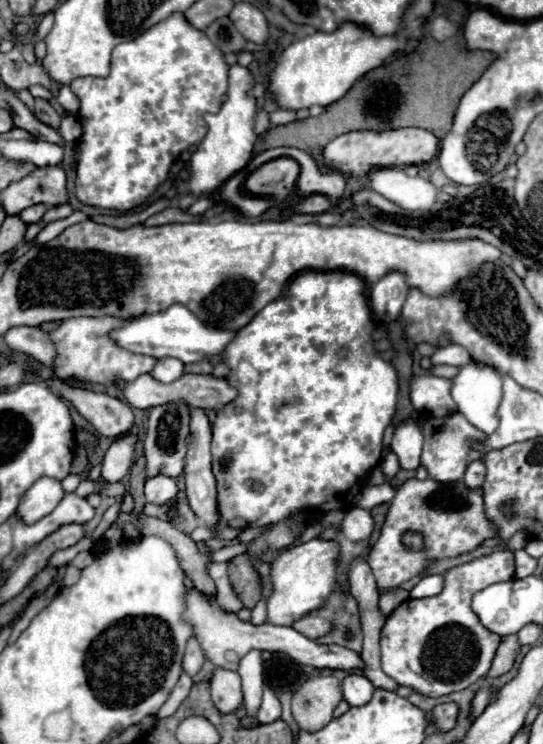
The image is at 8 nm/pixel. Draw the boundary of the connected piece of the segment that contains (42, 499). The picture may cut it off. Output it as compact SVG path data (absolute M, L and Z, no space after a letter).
M40 478L22 496L16 514L24 520L24 524L34 524L40 518L48 516L58 506L62 496L64 496L64 490L62 490L58 480L54 480L54 478Z

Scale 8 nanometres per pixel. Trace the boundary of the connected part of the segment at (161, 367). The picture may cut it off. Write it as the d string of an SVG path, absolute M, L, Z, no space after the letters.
M164 358L158 360L152 368L152 376L160 382L174 382L184 374L184 364L176 358Z

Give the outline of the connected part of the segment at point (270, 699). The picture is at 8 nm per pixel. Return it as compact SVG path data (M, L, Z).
M264 686L264 698L262 698L262 706L260 706L256 718L260 724L270 724L280 718L280 702L268 686Z

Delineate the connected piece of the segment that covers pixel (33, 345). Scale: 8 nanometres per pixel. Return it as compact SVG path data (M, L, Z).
M16 326L16 328L10 328L4 336L6 344L16 350L16 352L24 352L28 356L32 356L34 360L38 360L40 364L48 366L48 368L56 368L54 366L54 360L58 356L56 348L54 348L54 342L50 338L48 332L40 330L38 326L36 328L30 328L30 326Z

